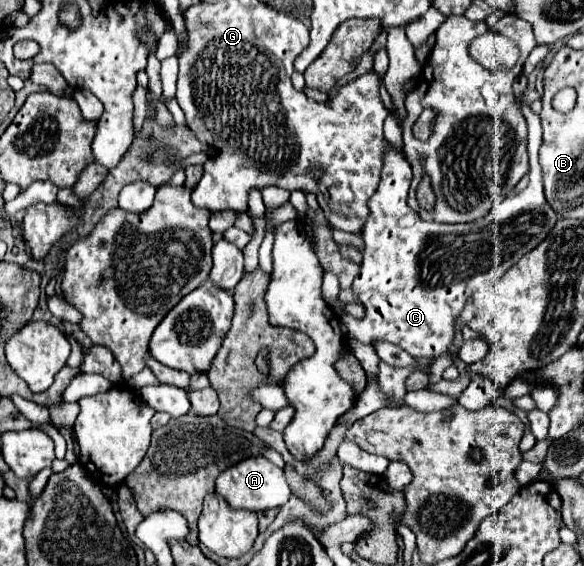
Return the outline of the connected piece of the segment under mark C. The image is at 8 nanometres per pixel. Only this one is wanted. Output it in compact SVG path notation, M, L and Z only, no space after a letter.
M521 106L521 110L529 126L529 186L515 196L507 196L501 204L495 204L487 216L475 222L439 224L423 220L413 208L407 206L409 184L413 178L411 166L395 150L389 150L389 160L385 160L381 184L373 194L373 200L369 200L371 214L361 232L365 240L365 254L359 274L353 280L353 292L355 298L365 306L365 316L361 320L345 316L345 320L341 322L345 338L357 338L365 344L371 344L373 340L387 340L401 346L415 358L435 360L439 356L449 356L449 346L457 330L455 322L463 312L463 304L467 302L467 298L475 294L483 284L501 278L511 268L511 264L521 260L529 250L533 250L537 244L541 244L541 240L545 240L545 236L557 222L557 214L543 196L543 180L539 166L541 122L529 106Z

